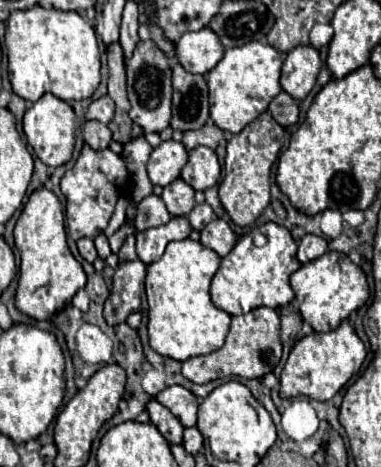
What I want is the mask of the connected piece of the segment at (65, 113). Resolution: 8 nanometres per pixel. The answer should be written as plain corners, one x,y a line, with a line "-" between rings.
52,93
42,95
26,113
24,113
24,135
28,145
34,149
38,159
50,167
60,167
70,161
72,151
74,151
74,141
76,141
76,127
78,119
72,111
72,107
54,97

